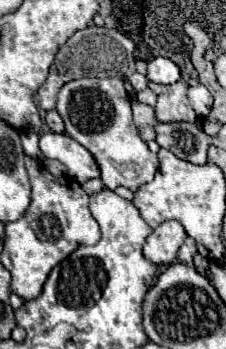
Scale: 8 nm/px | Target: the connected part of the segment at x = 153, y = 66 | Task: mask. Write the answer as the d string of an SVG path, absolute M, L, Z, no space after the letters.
M157 56L147 64L147 80L157 82L157 84L173 84L181 78L181 72L175 62L169 58Z

